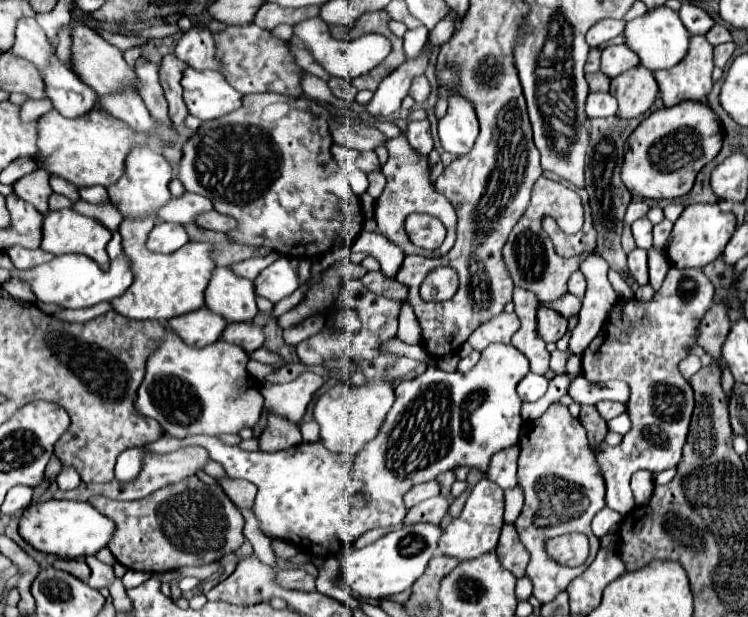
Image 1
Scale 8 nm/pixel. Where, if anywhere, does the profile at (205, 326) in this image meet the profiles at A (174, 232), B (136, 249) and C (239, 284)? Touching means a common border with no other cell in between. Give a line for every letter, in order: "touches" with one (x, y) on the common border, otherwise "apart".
A: apart
B: touches (185, 312)
C: touches (216, 312)

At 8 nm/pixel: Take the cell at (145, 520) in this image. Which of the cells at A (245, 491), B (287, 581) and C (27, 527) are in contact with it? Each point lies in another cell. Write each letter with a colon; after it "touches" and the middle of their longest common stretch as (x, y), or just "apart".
A: touches (228, 496)
B: apart
C: touches (108, 518)

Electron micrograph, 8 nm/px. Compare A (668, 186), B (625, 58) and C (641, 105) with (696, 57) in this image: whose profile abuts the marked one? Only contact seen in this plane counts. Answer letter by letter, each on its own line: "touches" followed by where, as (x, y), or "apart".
A: touches (685, 100)
B: apart
C: touches (656, 83)

